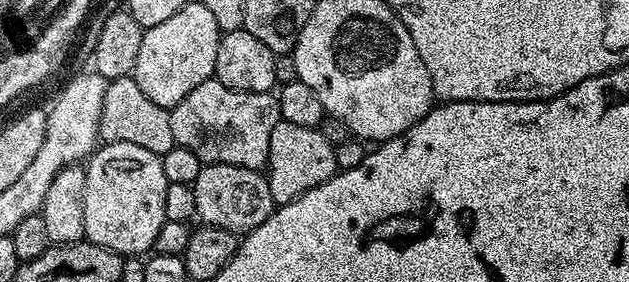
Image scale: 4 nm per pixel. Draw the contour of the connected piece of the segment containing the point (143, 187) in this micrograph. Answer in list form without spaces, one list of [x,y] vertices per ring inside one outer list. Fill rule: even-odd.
[[[103,143],[86,160],[85,173],[85,239],[88,243],[96,243],[113,253],[124,257],[143,257],[154,248],[157,233],[161,233],[161,225],[167,222],[165,217],[165,189],[167,178],[165,169],[161,169],[161,158],[149,153],[149,149],[141,149],[141,145],[128,143]]]

